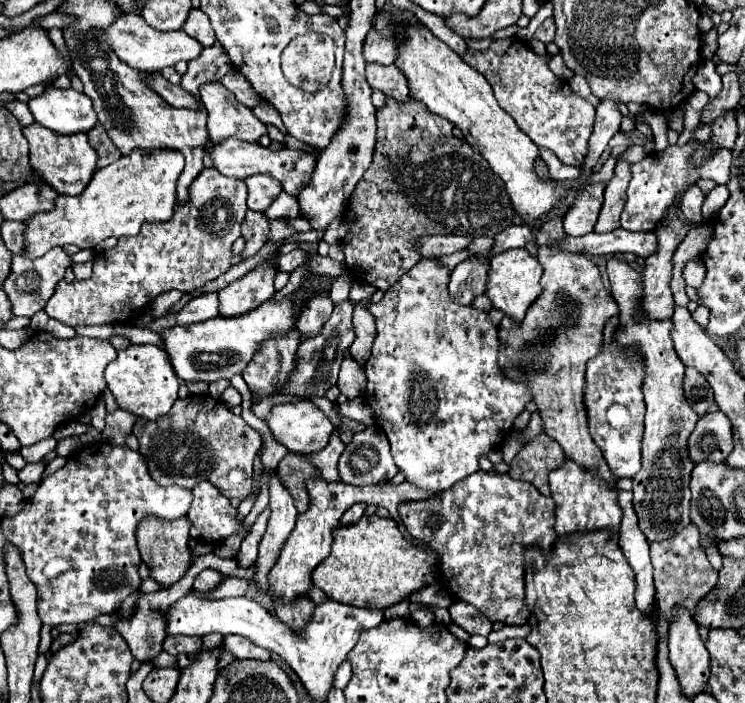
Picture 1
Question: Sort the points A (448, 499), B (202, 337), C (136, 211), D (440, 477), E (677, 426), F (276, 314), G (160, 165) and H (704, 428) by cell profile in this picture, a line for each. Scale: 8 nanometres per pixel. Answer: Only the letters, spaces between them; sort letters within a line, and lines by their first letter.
A
B F
C G
D
E
H

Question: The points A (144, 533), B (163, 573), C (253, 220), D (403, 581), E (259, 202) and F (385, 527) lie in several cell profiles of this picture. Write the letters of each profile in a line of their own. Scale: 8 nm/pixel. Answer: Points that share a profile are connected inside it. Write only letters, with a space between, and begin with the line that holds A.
A B
C
D F
E

